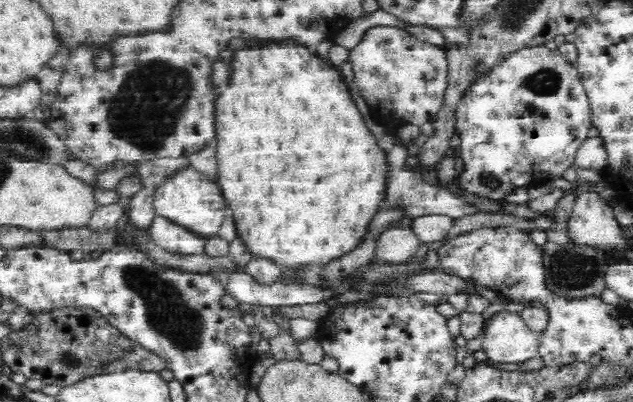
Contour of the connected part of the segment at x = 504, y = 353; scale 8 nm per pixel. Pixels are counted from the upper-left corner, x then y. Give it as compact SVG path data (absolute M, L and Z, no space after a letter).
M501 310L487 323L482 349L491 361L525 363L538 355L538 335L529 330L519 312Z

